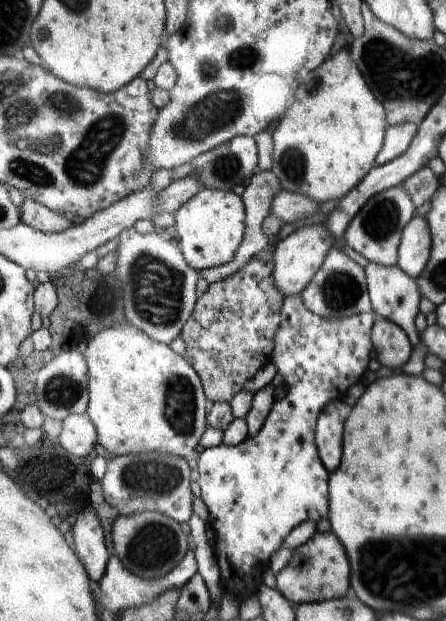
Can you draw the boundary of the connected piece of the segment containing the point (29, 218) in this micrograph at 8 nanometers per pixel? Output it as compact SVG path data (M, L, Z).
M25 198L20 214L22 222L41 233L61 233L73 225L70 216L49 210L39 202Z

